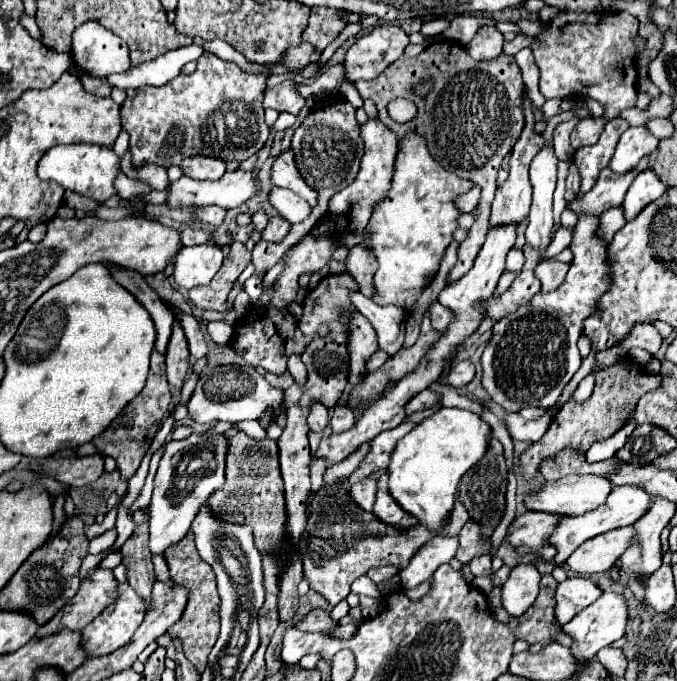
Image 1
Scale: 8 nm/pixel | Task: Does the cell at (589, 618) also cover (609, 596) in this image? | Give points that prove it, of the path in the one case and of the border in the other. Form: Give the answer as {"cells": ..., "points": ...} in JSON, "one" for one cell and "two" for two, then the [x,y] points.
{"cells":"one","points":[[603,611]]}

